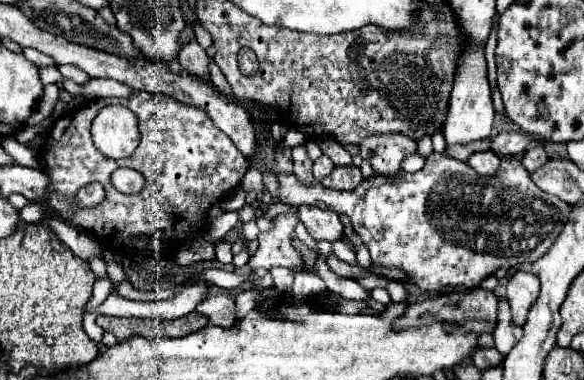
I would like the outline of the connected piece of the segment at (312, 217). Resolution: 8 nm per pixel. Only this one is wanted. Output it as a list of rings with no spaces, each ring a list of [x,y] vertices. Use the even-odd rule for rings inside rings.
[[[300,206],[298,208],[300,222],[304,222],[308,234],[314,240],[340,240],[342,238],[342,222],[334,210],[322,210],[316,206]]]

